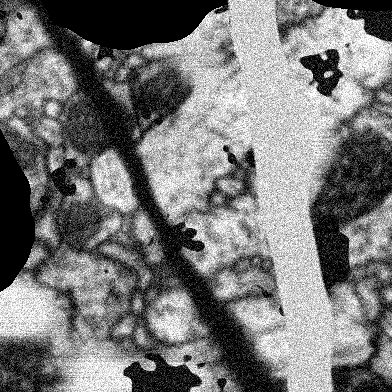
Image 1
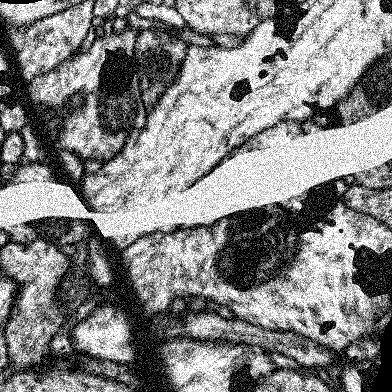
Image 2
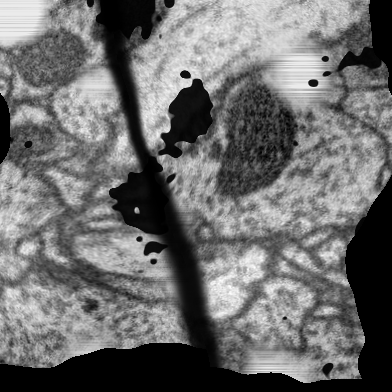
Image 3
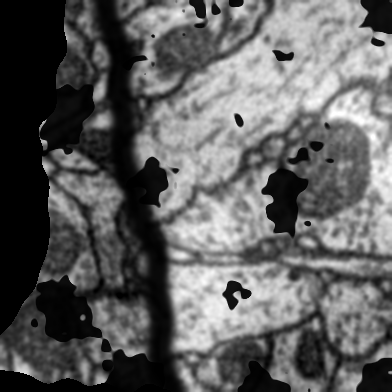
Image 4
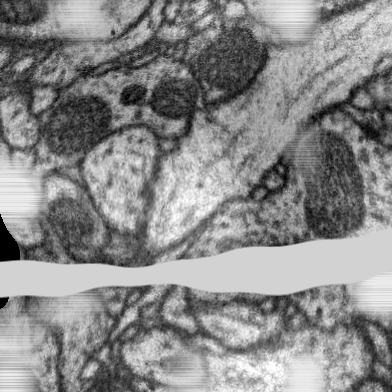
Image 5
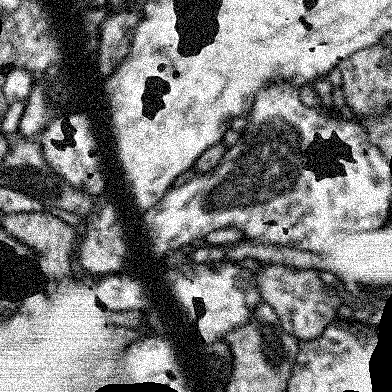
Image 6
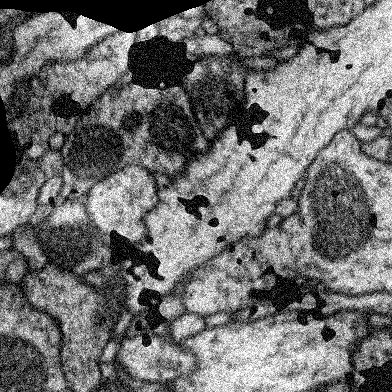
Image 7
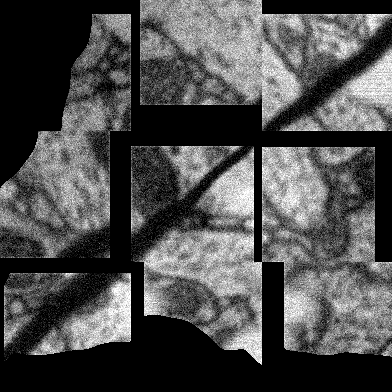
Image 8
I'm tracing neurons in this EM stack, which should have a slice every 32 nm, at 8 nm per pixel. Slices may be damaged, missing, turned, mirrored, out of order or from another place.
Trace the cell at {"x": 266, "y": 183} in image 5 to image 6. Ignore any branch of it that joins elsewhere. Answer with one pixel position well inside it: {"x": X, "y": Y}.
{"x": 209, "y": 160}

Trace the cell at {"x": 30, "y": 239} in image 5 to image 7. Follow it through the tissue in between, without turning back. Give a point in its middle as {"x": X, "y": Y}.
{"x": 4, "y": 267}

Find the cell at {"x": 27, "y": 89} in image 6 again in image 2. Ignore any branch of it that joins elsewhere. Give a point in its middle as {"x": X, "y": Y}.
{"x": 13, "y": 119}

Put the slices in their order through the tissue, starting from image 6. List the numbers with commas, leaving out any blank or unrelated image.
6, 4, 8, 2, 7, 1, 3, 5

